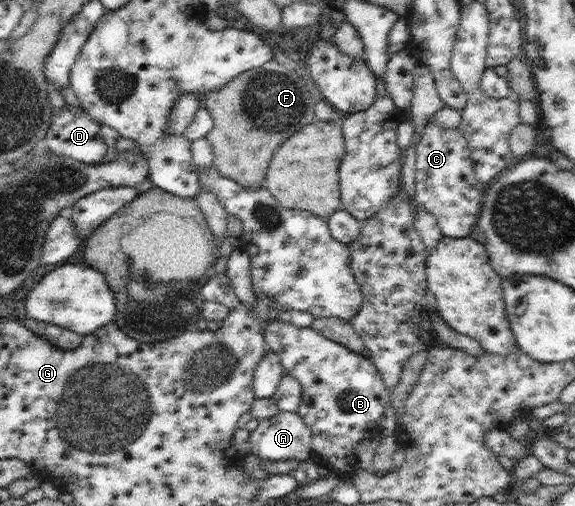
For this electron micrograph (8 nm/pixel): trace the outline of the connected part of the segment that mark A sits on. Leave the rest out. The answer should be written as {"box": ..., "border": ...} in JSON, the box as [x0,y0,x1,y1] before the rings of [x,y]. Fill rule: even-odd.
{"box":[250,411,314,460],"border":[[[279,411],[277,415],[262,419],[250,432],[250,452],[266,460],[307,460],[314,457],[311,430],[304,424],[298,411]]]}

